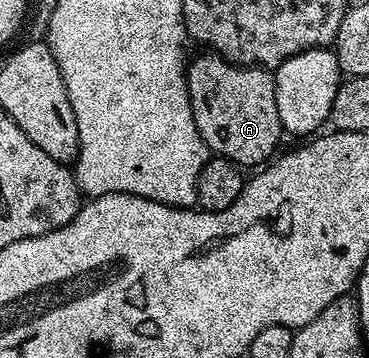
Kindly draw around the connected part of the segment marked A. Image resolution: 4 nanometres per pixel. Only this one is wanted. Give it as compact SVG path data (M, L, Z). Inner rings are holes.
M215 52L203 53L186 66L192 119L202 140L213 155L229 158L241 168L263 167L281 149L273 71L263 66L238 66Z

